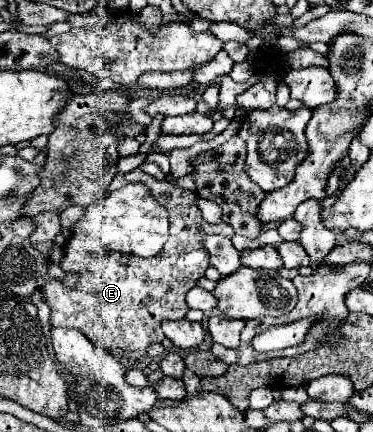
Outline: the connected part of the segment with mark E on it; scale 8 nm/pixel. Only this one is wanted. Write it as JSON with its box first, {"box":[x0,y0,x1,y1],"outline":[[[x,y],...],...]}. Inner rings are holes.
{"box":[39,173,234,362],"outline":[[[118,173],[107,188],[104,199],[96,198],[93,204],[105,200],[111,192],[125,186],[125,182],[126,184],[143,182],[151,190],[151,196],[154,196],[169,212],[171,236],[165,248],[151,258],[111,250],[107,250],[105,256],[97,256],[97,244],[83,244],[83,238],[79,240],[75,234],[71,234],[71,238],[65,244],[65,258],[61,260],[59,266],[65,272],[79,274],[77,288],[69,290],[57,278],[53,278],[47,280],[47,284],[43,284],[39,292],[43,294],[43,300],[51,308],[53,326],[79,328],[99,348],[105,348],[115,356],[125,356],[137,362],[139,358],[147,356],[149,344],[161,342],[165,338],[161,332],[163,320],[185,318],[189,310],[185,294],[189,292],[189,288],[197,284],[197,280],[205,274],[205,268],[209,266],[207,252],[203,250],[203,236],[210,231],[210,234],[222,234],[232,238],[234,230],[225,223],[210,224],[205,221],[195,204],[197,194],[191,190],[175,186],[165,179],[157,180],[152,176],[126,177]],[[183,198],[191,198],[191,202],[185,202]]]}

